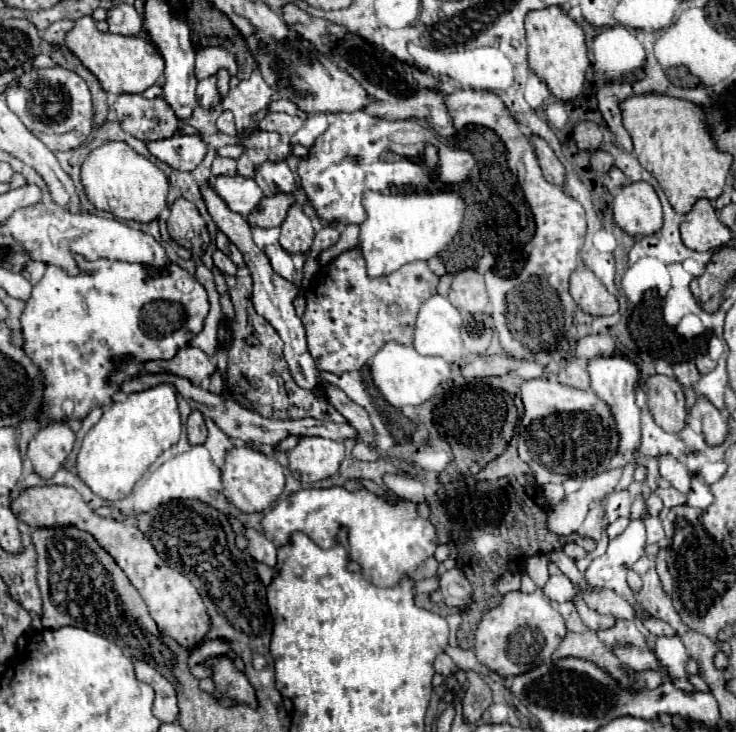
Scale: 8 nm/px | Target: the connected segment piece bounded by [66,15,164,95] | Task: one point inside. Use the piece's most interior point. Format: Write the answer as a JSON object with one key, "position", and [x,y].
{"position":[122,64]}

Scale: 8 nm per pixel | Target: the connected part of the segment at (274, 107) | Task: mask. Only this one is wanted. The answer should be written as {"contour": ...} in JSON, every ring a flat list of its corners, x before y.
{"contour":[[288,99,272,101,272,103,268,105,268,109,270,109,270,111,284,111,284,113,288,113,288,115,298,115,298,117,303,120,308,117,308,113,306,113,306,111,302,111,296,103,292,103,292,101,288,101]]}

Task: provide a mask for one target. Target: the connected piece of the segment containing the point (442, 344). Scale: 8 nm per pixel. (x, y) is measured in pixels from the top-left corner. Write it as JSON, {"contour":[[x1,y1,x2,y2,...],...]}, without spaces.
{"contour":[[432,295,420,307,414,349,420,355,438,355,446,361,458,361,464,355,460,327,462,315,448,297]]}

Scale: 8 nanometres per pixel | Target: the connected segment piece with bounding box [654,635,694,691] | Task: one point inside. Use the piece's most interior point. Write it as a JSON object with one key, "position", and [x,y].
{"position":[670,650]}

